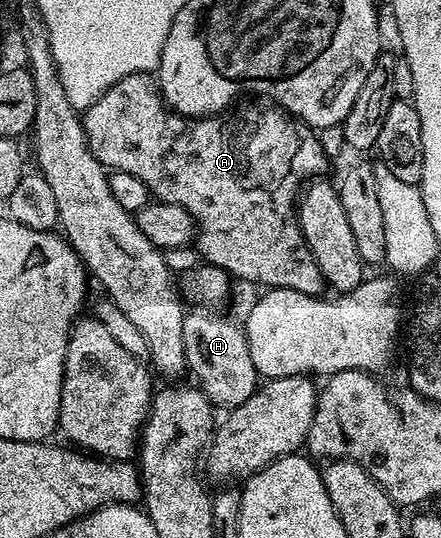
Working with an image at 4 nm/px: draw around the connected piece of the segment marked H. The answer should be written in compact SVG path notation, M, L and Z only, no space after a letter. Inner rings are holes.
M195 305L184 314L185 321L185 357L187 358L187 371L195 374L194 382L200 391L204 391L207 400L216 408L227 407L234 409L245 405L249 397L253 397L261 386L259 370L253 365L253 357L249 357L249 341L247 332L239 327L227 315L218 315L218 310L208 309L203 305Z

